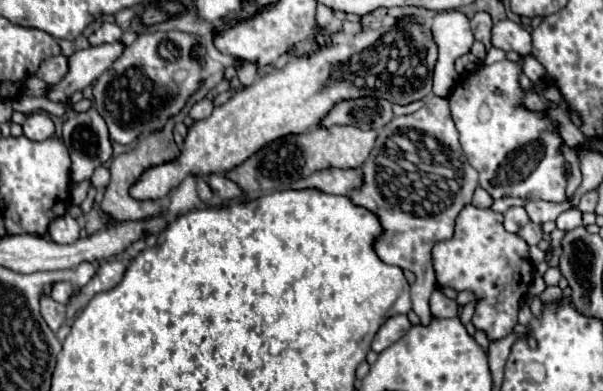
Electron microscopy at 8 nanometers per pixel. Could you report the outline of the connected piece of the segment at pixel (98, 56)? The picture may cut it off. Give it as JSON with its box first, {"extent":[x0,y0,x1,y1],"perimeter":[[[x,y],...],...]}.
{"extent":[47,43,123,103],"perimeter":[[[107,43],[99,47],[89,47],[85,51],[77,51],[69,55],[69,71],[65,77],[55,83],[47,85],[47,97],[55,103],[65,103],[75,91],[83,91],[85,87],[93,85],[93,81],[107,71],[113,61],[123,53],[121,43]]]}

